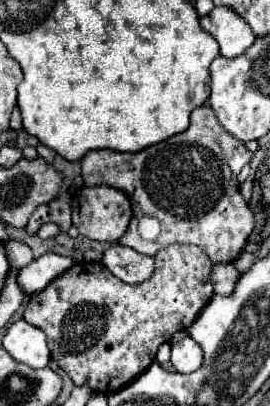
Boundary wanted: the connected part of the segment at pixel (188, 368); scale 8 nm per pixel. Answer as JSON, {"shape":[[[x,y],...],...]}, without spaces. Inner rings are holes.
{"shape":[[[183,338],[171,348],[171,364],[181,374],[191,374],[203,364],[203,350],[193,338]]]}

